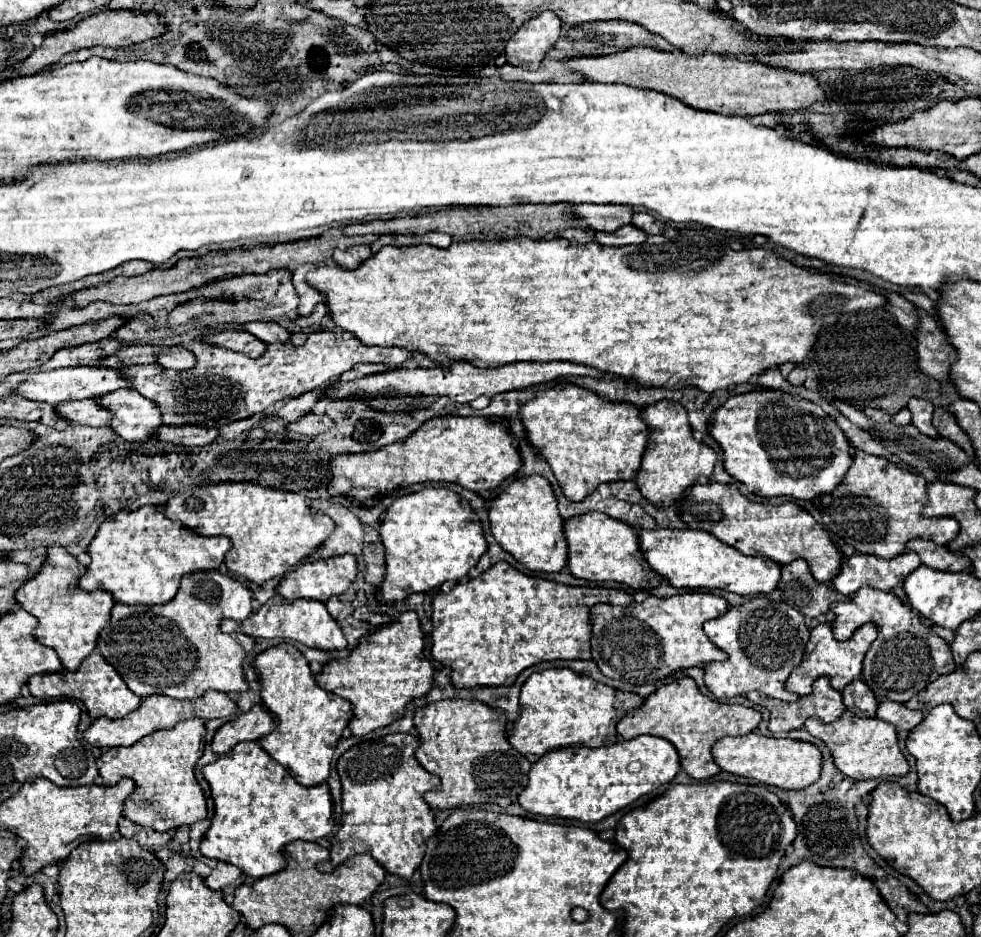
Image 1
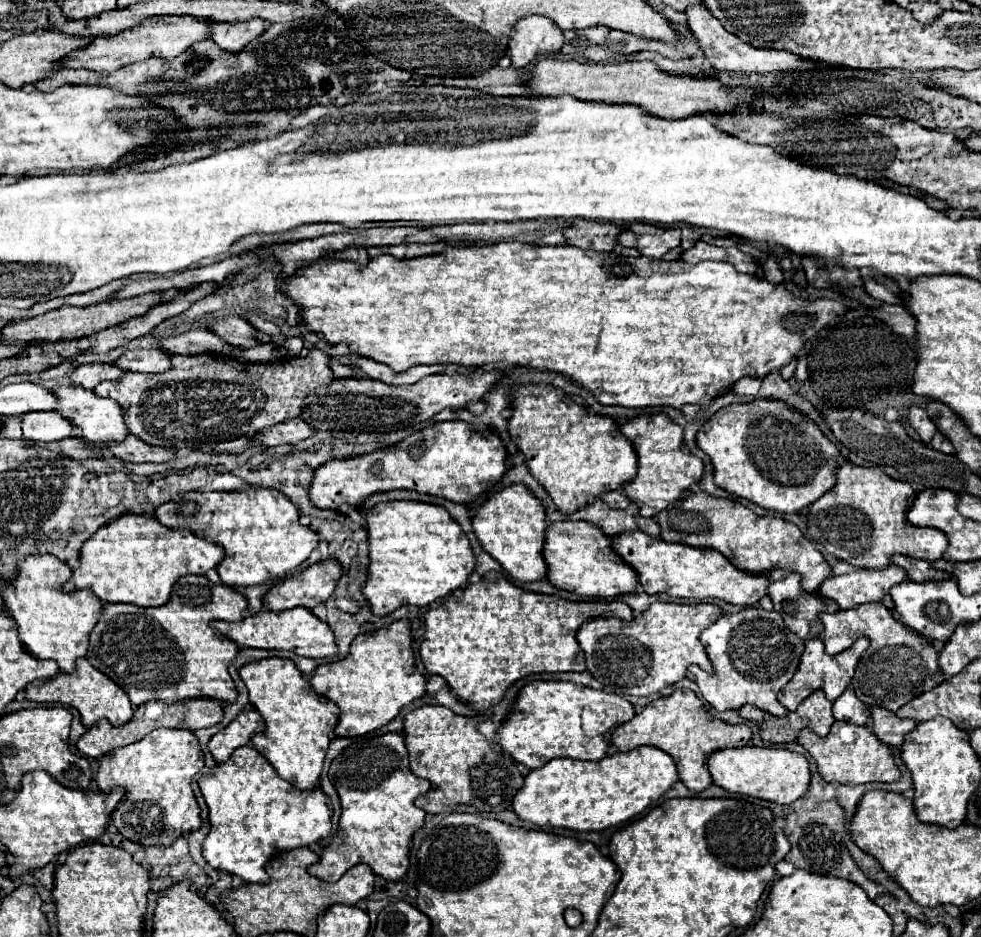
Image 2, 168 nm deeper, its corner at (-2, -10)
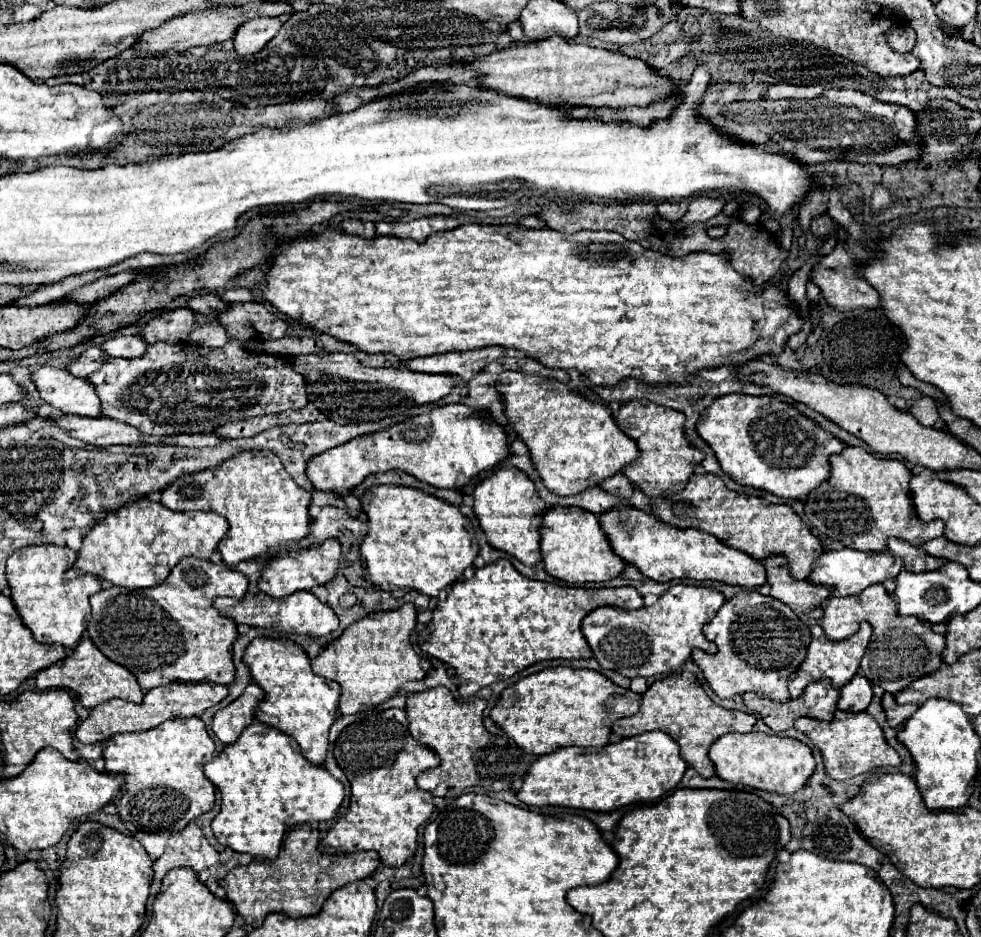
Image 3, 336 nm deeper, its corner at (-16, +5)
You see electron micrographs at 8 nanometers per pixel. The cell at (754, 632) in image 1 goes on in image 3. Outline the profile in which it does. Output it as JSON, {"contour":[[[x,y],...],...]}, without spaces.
{"contour":[[[756,590],[740,592],[722,604],[714,620],[706,624],[704,636],[718,646],[718,652],[706,654],[702,650],[694,650],[692,660],[720,698],[756,692],[758,696],[774,702],[790,700],[786,682],[806,656],[810,628],[798,620],[786,604],[772,596],[762,596]]]}

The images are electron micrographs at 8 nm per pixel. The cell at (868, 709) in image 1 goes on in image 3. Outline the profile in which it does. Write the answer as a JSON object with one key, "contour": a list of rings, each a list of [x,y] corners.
{"contour":[[[854,676],[842,690],[838,698],[838,708],[848,712],[862,712],[872,700],[872,686],[864,676]]]}

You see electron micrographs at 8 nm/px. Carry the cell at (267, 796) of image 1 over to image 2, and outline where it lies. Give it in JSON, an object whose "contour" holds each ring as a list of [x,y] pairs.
{"contour":[[[252,745],[236,749],[226,763],[216,765],[210,773],[202,775],[198,779],[198,787],[210,809],[210,825],[212,825],[208,837],[202,843],[202,855],[210,867],[228,871],[230,875],[238,875],[246,883],[268,883],[264,865],[274,853],[318,843],[326,839],[332,831],[330,823],[332,809],[328,807],[330,797],[320,787],[314,791],[298,791],[296,787],[280,779],[274,767]]]}

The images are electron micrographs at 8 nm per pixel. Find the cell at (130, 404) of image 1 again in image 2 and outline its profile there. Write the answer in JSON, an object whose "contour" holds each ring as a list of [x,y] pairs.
{"contour":[[[60,385],[60,387],[54,387],[52,391],[62,399],[62,407],[58,407],[58,411],[66,419],[70,419],[80,429],[80,435],[90,443],[122,443],[130,435],[124,421],[124,409],[118,403],[114,403],[114,399],[98,397],[94,391],[88,391],[76,385],[70,385],[70,387]]]}

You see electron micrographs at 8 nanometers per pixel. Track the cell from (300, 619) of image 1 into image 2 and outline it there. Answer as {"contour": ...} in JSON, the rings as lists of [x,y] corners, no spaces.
{"contour":[[[262,609],[256,615],[246,617],[242,623],[228,623],[228,621],[214,621],[212,627],[238,643],[240,647],[258,647],[258,649],[286,649],[294,651],[302,657],[334,657],[338,653],[338,645],[334,641],[334,633],[328,623],[320,621],[310,609],[286,609],[286,611],[268,611]]]}

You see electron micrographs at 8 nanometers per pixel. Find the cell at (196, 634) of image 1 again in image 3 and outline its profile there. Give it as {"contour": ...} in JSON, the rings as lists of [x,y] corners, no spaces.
{"contour":[[[184,558],[158,586],[110,586],[96,592],[90,598],[92,618],[88,622],[88,636],[106,658],[128,668],[142,690],[176,680],[228,686],[234,682],[236,674],[230,648],[238,630],[232,618],[224,618],[214,610],[212,600],[218,596],[244,598],[246,588],[246,576],[224,564],[212,564],[202,558]]]}

